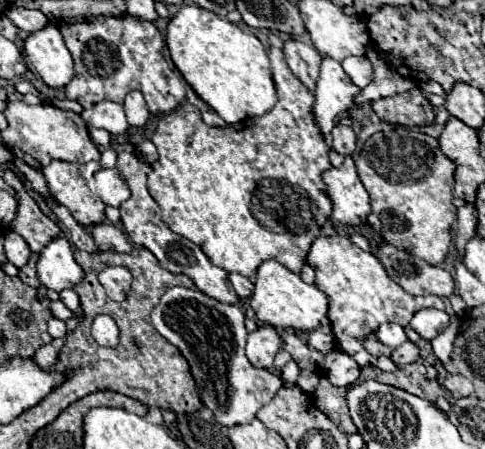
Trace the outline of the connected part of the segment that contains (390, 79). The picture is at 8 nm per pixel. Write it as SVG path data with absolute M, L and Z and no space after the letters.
M369 49L367 57L375 65L375 79L373 79L373 83L369 83L361 91L357 101L373 103L373 101L377 101L381 97L391 97L391 95L397 95L397 93L405 93L405 91L409 91L409 89L413 89L417 85L411 79L401 77L399 73L387 69L387 65L383 63L383 59L379 57L379 53L375 49Z

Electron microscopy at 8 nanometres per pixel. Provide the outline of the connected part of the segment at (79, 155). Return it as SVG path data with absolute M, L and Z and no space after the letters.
M13 101L7 105L5 117L9 121L9 129L1 131L3 143L15 157L23 159L31 167L43 167L53 159L69 163L99 161L99 149L91 141L83 117L73 111L63 111L49 103L25 105L23 101Z

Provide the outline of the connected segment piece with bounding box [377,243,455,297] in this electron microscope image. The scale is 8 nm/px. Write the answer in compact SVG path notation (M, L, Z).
M383 243L377 251L377 259L385 267L387 275L399 283L411 295L437 295L449 297L453 293L453 277L449 271L429 265L427 261L401 251L389 243Z

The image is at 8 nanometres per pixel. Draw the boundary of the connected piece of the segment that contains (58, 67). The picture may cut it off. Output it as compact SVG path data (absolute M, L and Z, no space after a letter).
M55 23L29 33L23 45L29 65L39 73L47 87L65 87L73 77L73 59Z

